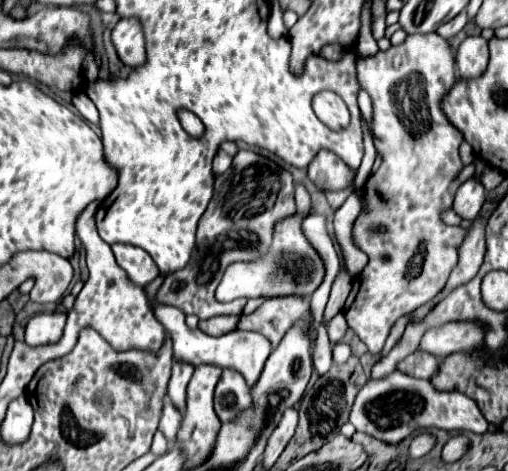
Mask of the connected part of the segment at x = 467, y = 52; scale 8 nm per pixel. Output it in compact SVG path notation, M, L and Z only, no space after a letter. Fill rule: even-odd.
M482 36L466 38L456 50L456 76L458 80L478 78L488 64L488 40Z

